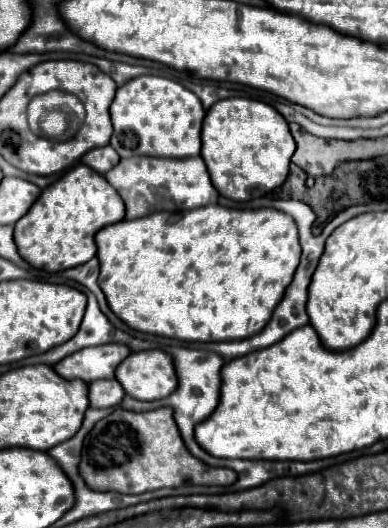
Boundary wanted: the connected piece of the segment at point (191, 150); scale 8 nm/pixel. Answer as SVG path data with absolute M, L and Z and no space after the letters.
M142 75L118 87L110 105L114 135L110 145L120 157L194 157L200 155L200 127L204 107L200 99L176 81L156 75Z

